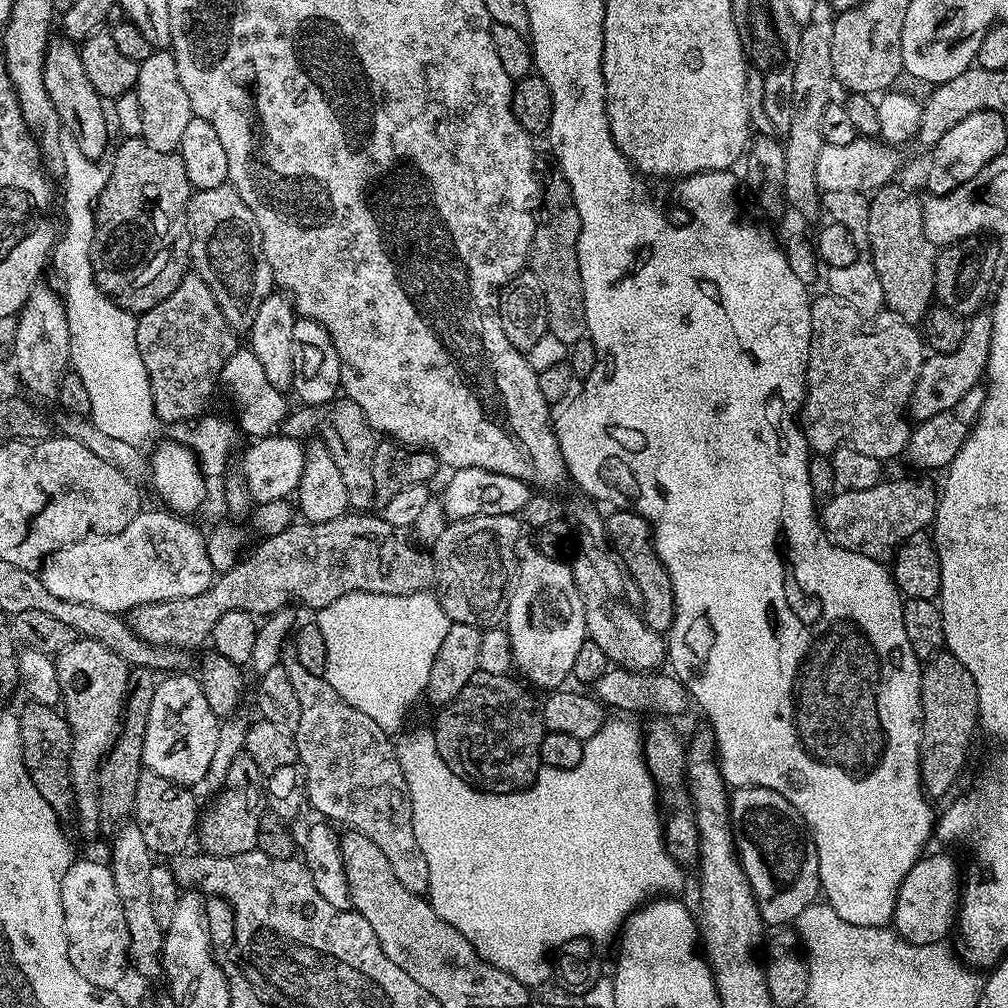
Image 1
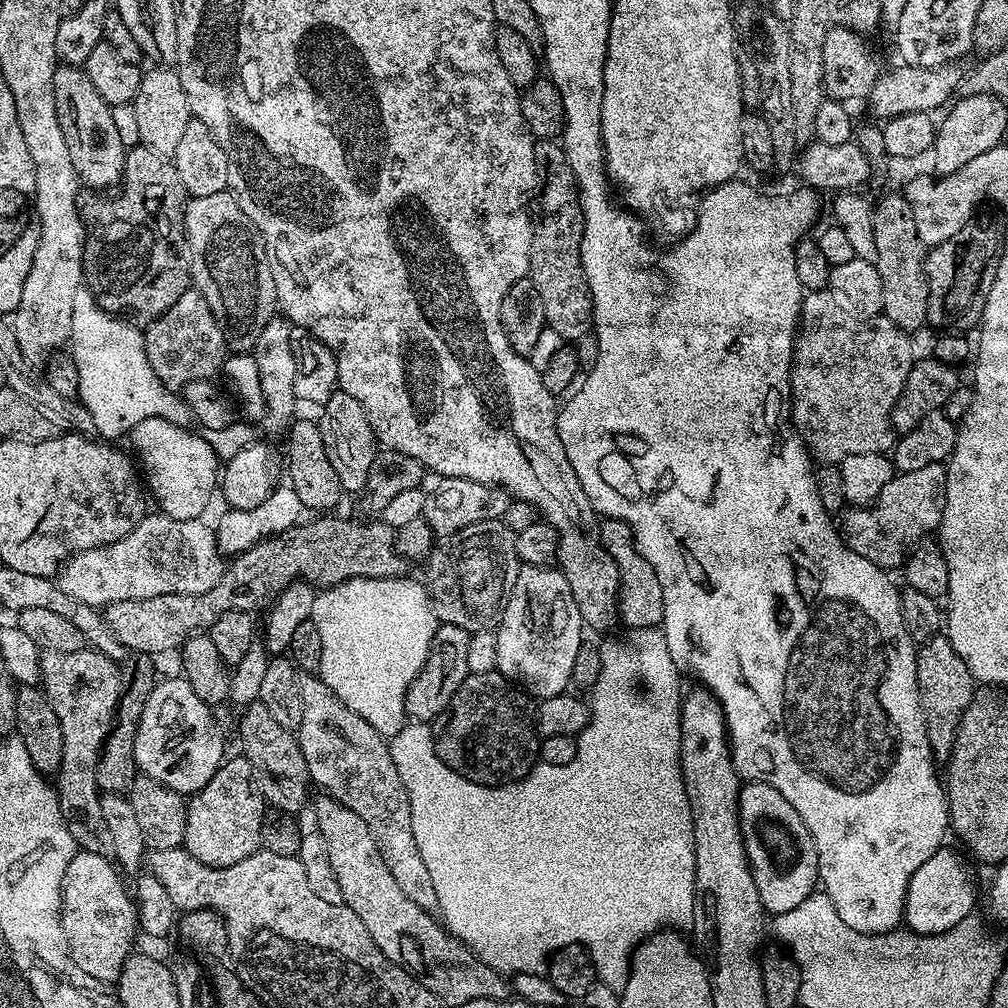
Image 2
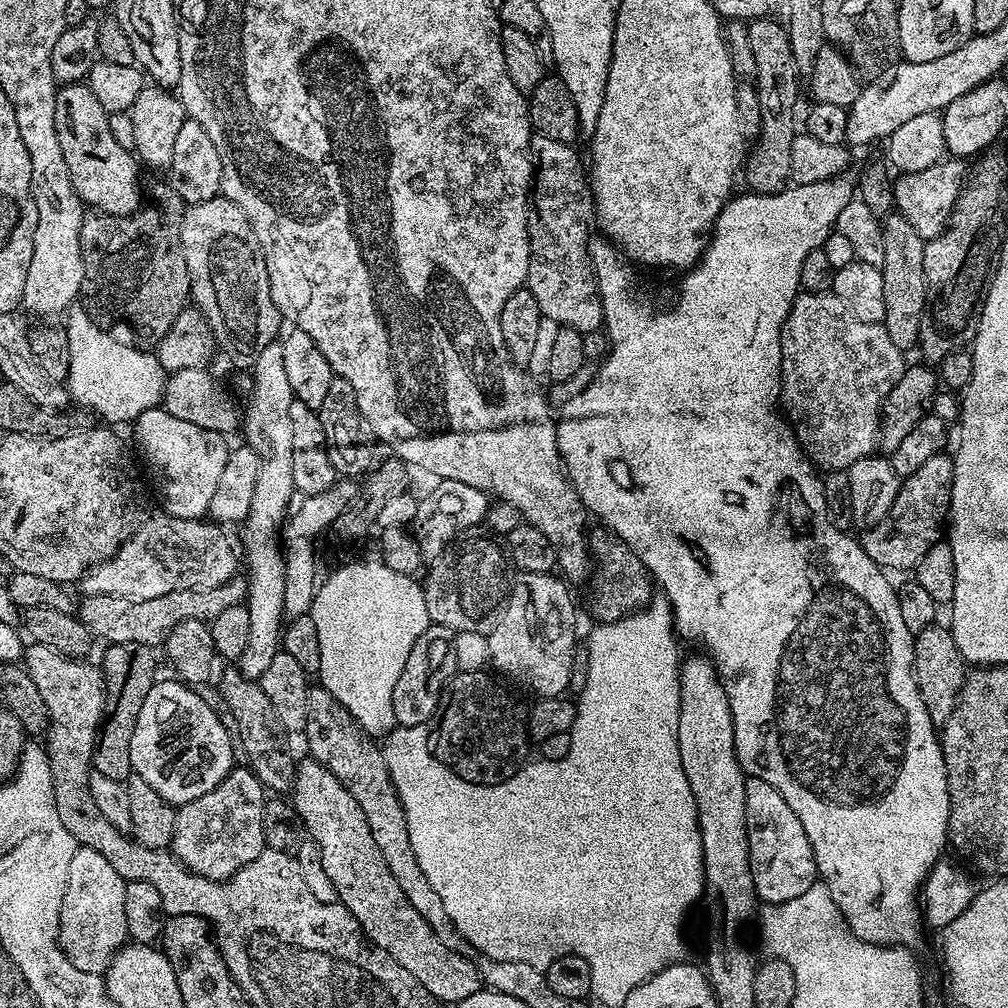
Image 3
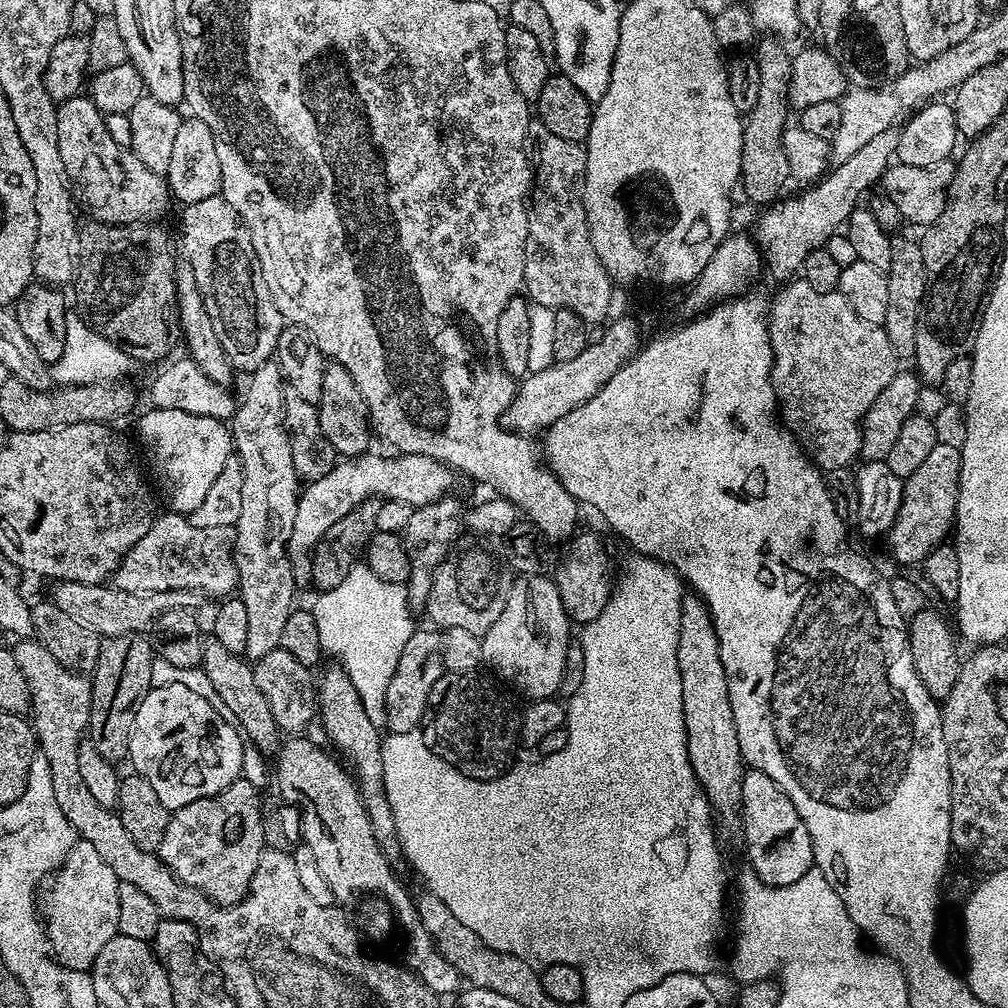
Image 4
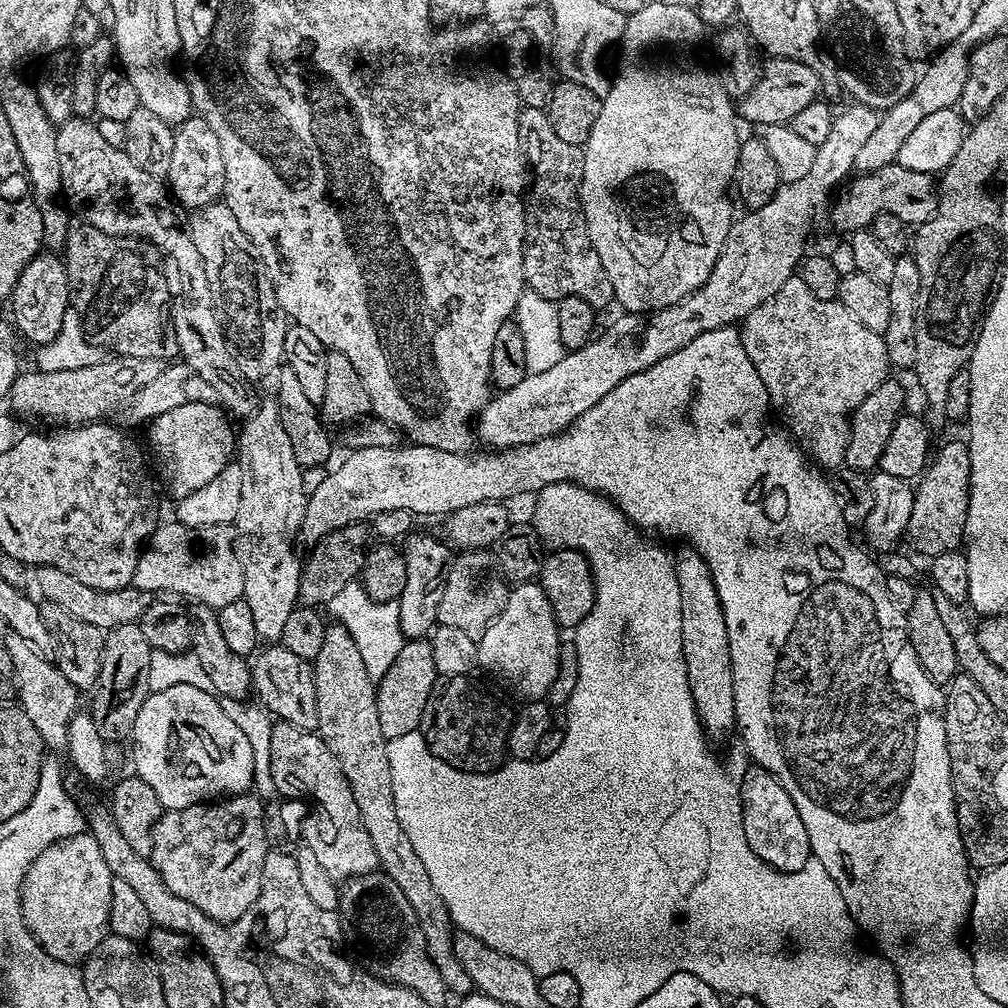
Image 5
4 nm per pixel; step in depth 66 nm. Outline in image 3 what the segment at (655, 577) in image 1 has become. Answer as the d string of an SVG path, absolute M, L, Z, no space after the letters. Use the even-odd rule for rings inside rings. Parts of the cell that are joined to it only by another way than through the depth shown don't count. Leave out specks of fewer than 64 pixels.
M607 526L594 528L587 533L588 550L592 553L593 561L604 560L604 565L601 568L599 565L591 581L592 612L597 616L595 619L599 623L612 624L615 620L622 620L631 612L643 608L652 599L654 581L648 575L646 566L640 561L638 554L634 554L634 550L630 550L630 546L626 546L626 542L622 542L622 538L618 538L616 532Z

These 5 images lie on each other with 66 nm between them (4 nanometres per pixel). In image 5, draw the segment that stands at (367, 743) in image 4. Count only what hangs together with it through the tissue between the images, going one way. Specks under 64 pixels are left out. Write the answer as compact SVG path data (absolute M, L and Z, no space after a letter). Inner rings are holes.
M337 622L324 629L322 650L318 650L314 661L314 686L318 706L315 731L326 742L330 754L334 754L346 782L350 782L358 814L362 814L362 826L366 826L366 834L370 834L370 842L374 842L379 867L391 880L398 882L398 890L402 890L406 902L414 906L416 917L424 925L424 937L428 939L428 957L440 971L445 989L451 995L453 992L456 998L463 998L473 991L474 985L452 949L454 932L450 927L449 910L444 907L438 890L434 890L434 882L430 882L430 874L426 874L426 866L422 866L414 842L410 842L402 822L398 822L394 786L390 782L388 740L378 723L376 684L368 675L354 638Z

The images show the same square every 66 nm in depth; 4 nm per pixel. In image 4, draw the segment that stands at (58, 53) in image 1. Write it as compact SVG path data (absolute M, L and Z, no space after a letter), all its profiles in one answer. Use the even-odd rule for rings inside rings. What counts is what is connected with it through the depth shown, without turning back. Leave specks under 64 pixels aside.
M81 94L59 103L56 110L58 118L58 150L62 153L62 163L66 165L66 174L72 183L72 190L76 197L76 203L81 209L89 212L93 221L102 224L114 224L117 226L140 226L145 222L163 221L163 216L168 212L167 179L142 166L142 162L135 156L131 148L118 146L114 138L106 130L104 113L94 106L91 95Z

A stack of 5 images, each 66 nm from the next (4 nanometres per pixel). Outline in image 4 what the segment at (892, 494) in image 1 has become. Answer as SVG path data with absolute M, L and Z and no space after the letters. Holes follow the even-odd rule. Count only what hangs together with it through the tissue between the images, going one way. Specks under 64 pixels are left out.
M938 442L934 450L904 480L902 506L898 518L886 537L888 548L900 566L911 565L913 562L923 562L928 553L937 543L945 539L944 536L953 531L956 518L956 503L960 489L960 449L954 443Z

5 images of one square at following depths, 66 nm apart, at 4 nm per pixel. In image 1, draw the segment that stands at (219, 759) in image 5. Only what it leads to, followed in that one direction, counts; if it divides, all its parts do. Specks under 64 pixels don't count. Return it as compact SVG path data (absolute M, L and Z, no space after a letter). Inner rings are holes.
M168 674L157 683L154 690L154 702L150 702L150 722L146 722L146 742L142 746L144 768L154 774L162 774L162 778L170 778L170 782L195 786L206 774L210 757L214 755L214 746L218 746L218 730L220 720L210 710L210 702L206 702L206 694L202 694L202 686L195 675Z

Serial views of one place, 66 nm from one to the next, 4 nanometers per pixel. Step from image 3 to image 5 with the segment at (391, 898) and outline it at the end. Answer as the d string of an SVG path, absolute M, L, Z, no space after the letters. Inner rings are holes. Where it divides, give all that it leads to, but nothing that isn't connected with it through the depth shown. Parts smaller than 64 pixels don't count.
M273 723L270 774L274 774L274 786L281 797L304 801L303 843L314 850L318 862L332 880L343 882L353 876L366 876L377 871L374 842L370 842L370 834L366 834L366 826L362 826L362 814L358 814L350 782L346 782L334 754L330 754L321 736L293 724Z

